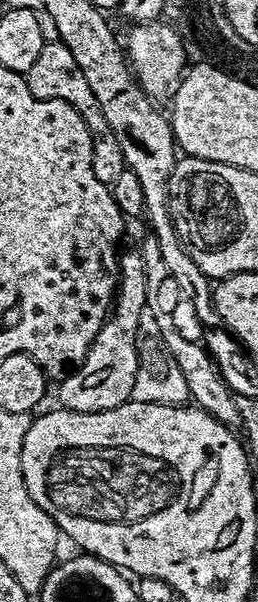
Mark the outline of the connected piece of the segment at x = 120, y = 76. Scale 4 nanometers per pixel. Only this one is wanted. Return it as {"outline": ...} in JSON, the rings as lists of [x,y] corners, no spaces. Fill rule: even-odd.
{"outline":[[[123,65],[116,69],[110,69],[109,67],[102,70],[89,71],[90,80],[88,85],[92,86],[98,104],[101,105],[101,112],[104,113],[105,120],[109,123],[109,128],[112,129],[112,133],[116,135],[116,141],[120,144],[120,149],[124,152],[124,159],[126,161],[127,168],[136,173],[136,177],[140,180],[142,190],[144,190],[145,197],[145,216],[150,221],[150,231],[160,246],[162,258],[166,264],[166,269],[170,276],[174,277],[174,281],[178,283],[181,300],[187,305],[190,304],[194,309],[197,317],[208,327],[216,327],[216,329],[222,327],[222,318],[218,311],[214,309],[212,285],[206,275],[200,272],[200,267],[192,261],[187,251],[183,249],[181,241],[179,241],[179,235],[175,231],[175,227],[172,225],[170,217],[170,208],[167,205],[167,179],[171,175],[172,169],[175,167],[178,160],[178,146],[174,142],[174,130],[169,118],[166,118],[153,107],[155,104],[151,99],[151,96],[146,95],[142,88],[138,86],[133,78],[133,74],[129,66]]]}

